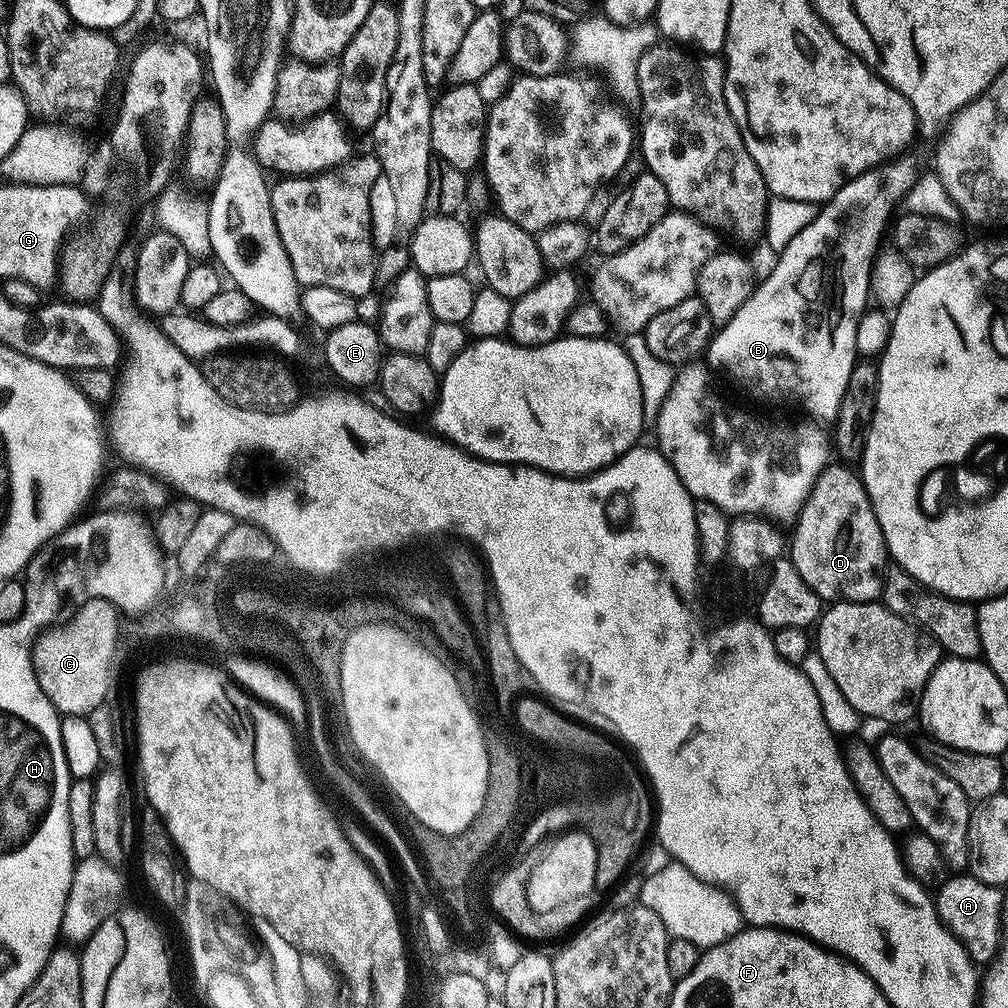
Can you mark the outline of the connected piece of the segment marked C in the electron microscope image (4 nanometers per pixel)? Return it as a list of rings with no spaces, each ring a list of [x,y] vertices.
[[[86,600],[65,624],[56,622],[43,629],[32,645],[32,665],[38,682],[56,707],[65,715],[87,717],[98,705],[109,699],[112,664],[117,663],[116,640],[120,638],[120,622],[116,605],[108,600]]]

